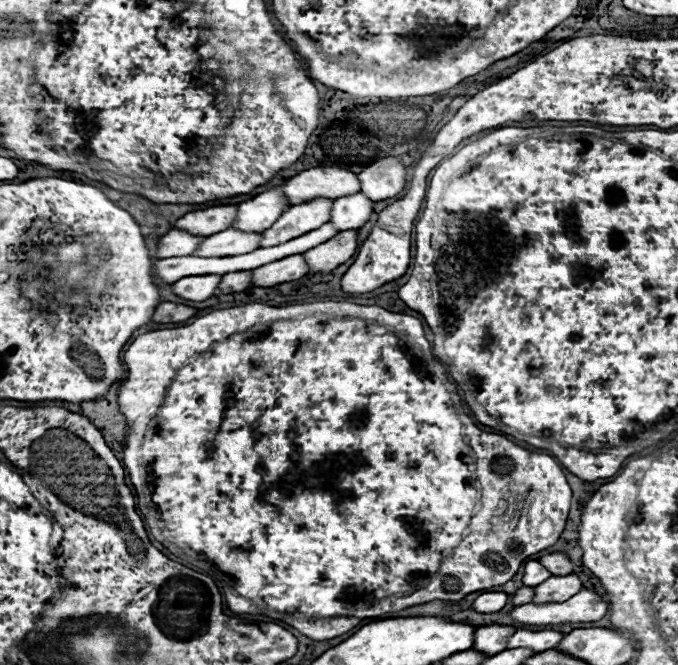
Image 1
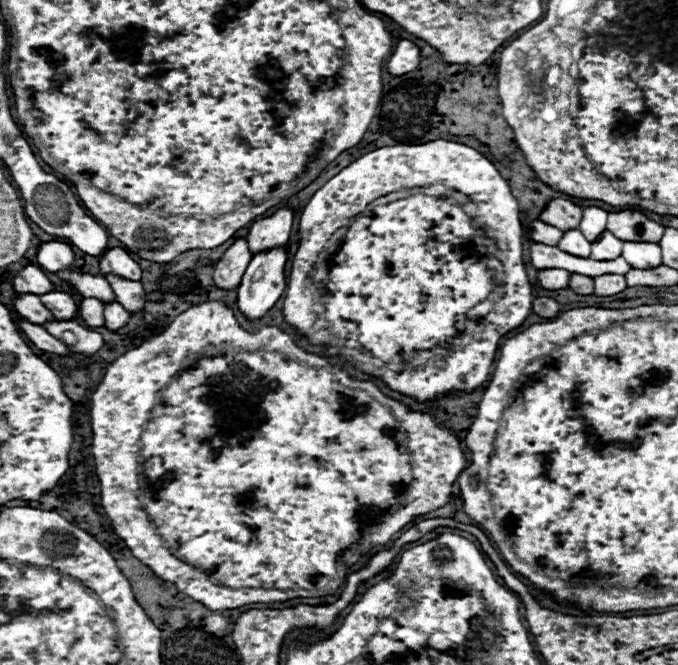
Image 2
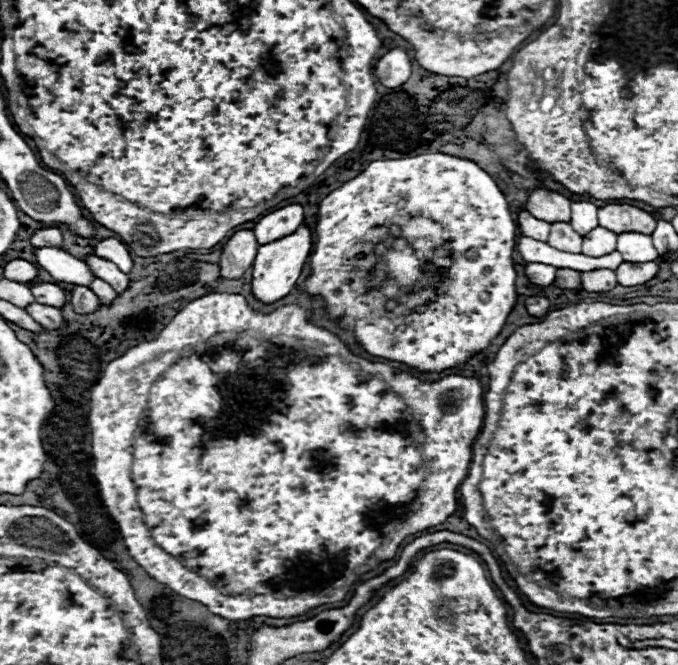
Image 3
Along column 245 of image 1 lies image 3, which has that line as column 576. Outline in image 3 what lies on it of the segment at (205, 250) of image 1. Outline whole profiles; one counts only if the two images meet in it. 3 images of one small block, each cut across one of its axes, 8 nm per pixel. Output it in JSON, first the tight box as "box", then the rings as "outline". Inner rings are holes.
{"box":[548,222,582,254],"outline":[[[554,222],[548,242],[550,246],[558,246],[558,250],[574,250],[574,254],[582,252],[582,236],[568,222]]]}

